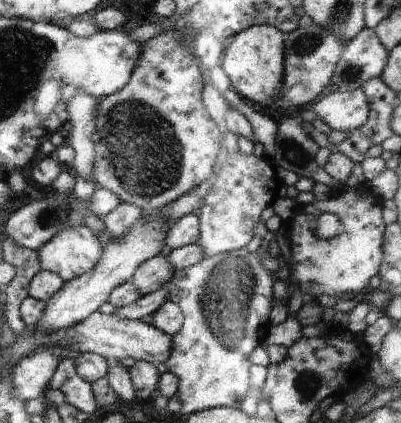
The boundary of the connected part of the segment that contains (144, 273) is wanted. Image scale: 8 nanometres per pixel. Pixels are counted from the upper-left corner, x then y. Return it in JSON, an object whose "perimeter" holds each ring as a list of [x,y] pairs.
{"perimeter":[[[157,255],[136,268],[131,282],[142,295],[164,288],[174,276],[174,266],[167,257]]]}

